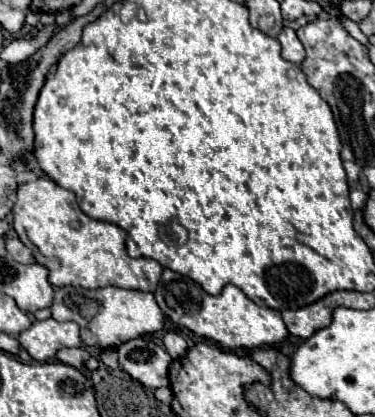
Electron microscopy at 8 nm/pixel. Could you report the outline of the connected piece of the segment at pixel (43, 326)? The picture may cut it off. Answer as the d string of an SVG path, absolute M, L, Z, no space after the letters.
M53 318L37 320L17 336L19 344L37 362L51 360L63 346L81 346L79 326L75 322L57 322Z

